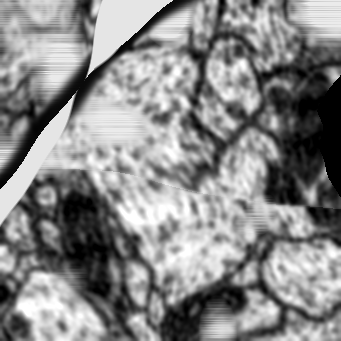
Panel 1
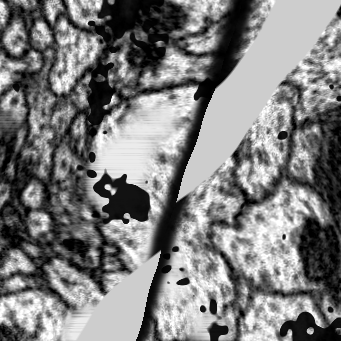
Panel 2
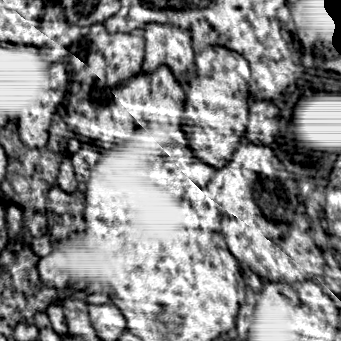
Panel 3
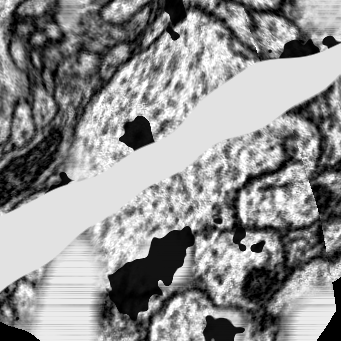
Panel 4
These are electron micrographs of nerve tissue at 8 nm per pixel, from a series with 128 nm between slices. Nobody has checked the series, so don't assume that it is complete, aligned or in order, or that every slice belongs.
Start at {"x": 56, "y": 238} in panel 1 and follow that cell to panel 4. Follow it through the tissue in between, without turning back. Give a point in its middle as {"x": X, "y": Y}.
{"x": 22, "y": 127}

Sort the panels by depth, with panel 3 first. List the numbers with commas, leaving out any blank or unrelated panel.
3, 2, 1, 4

